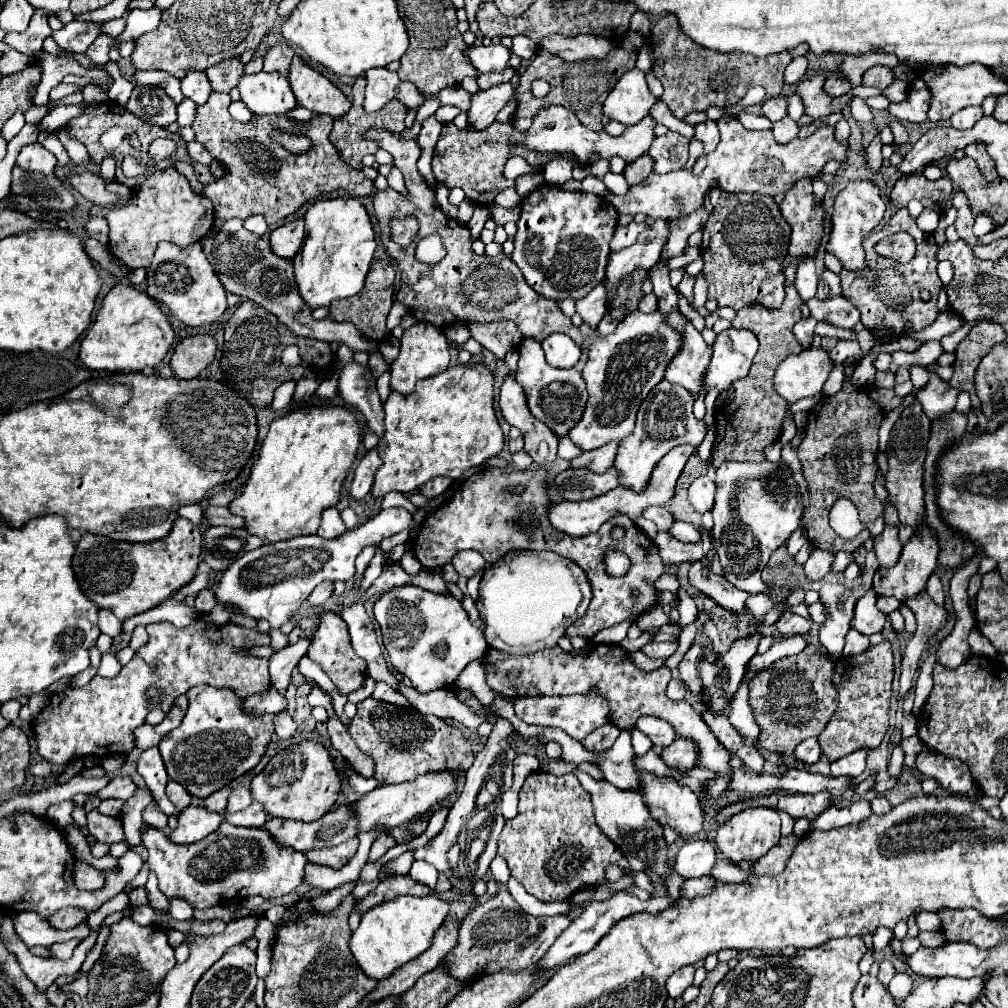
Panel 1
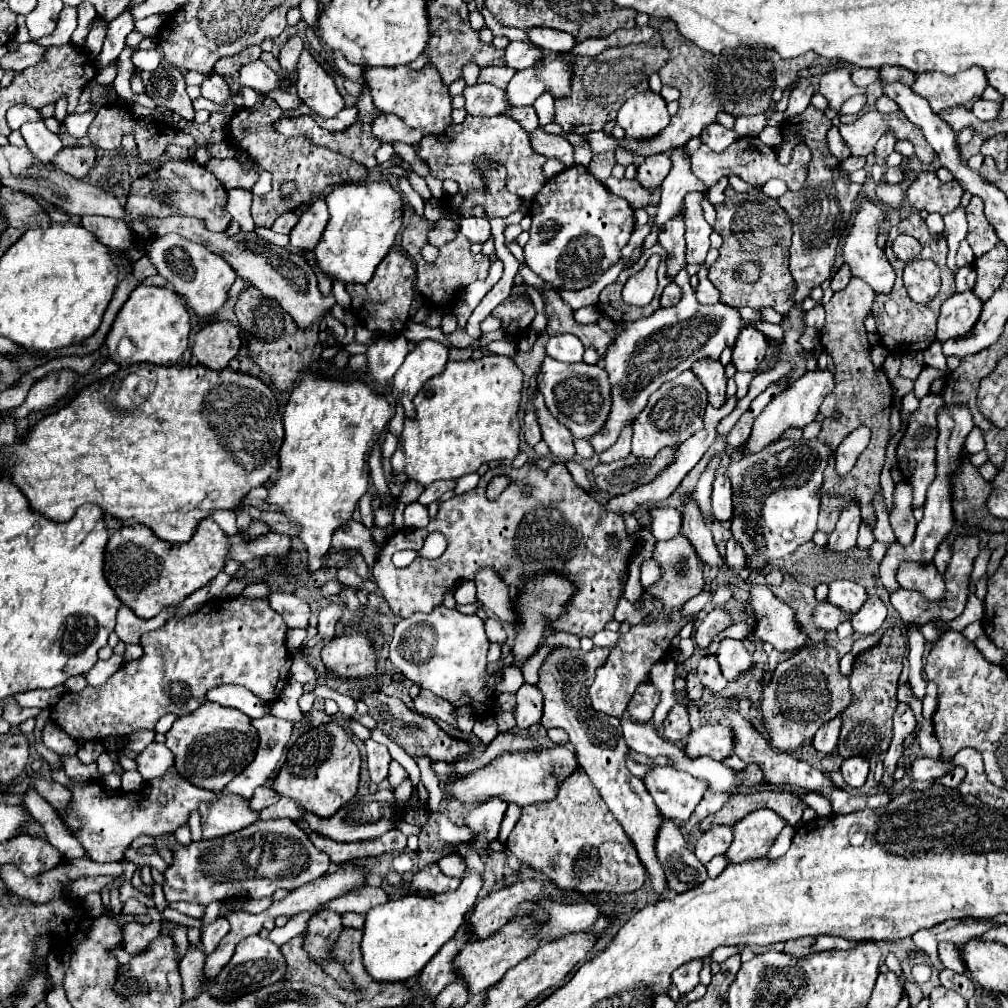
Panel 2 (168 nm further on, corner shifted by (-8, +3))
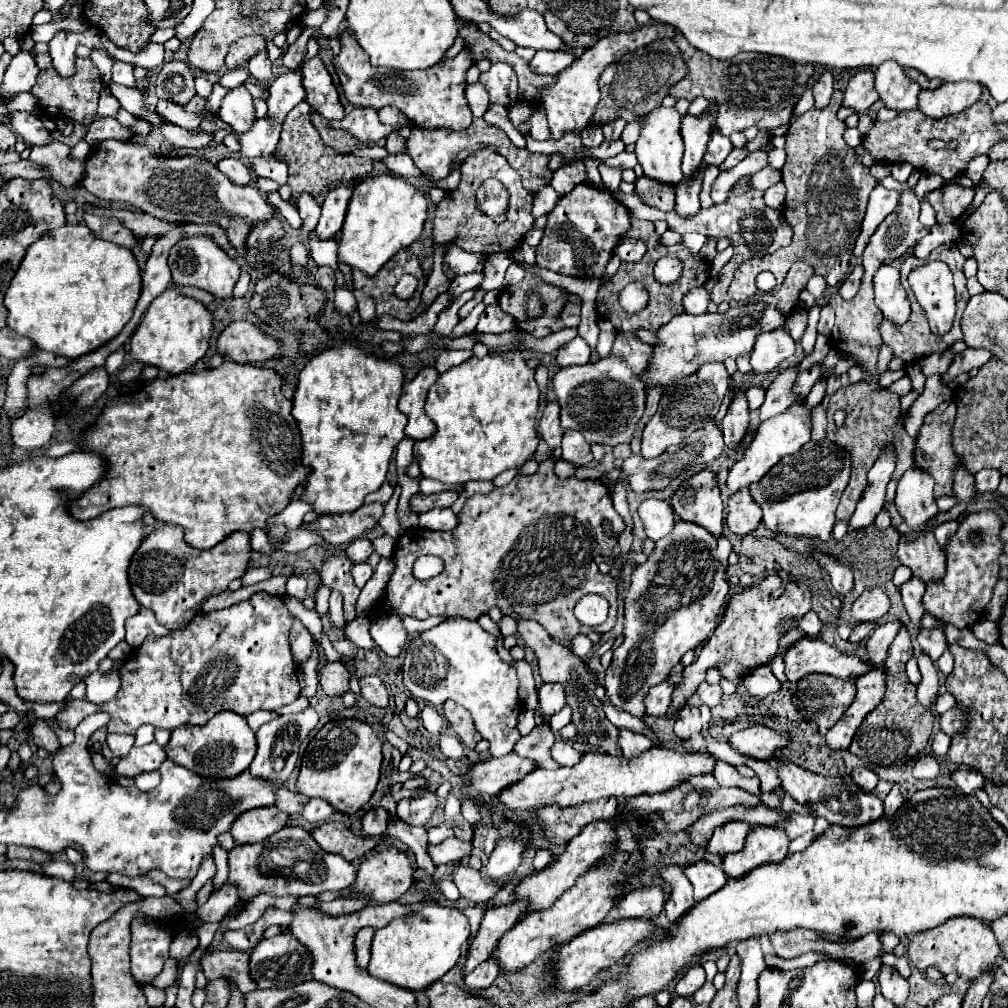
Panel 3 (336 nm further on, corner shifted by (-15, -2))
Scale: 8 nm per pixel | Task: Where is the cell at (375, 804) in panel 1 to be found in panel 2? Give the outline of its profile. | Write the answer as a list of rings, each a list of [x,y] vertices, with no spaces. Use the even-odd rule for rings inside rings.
[[[551,747],[543,751],[529,751],[529,753],[505,753],[497,759],[493,759],[489,765],[479,767],[471,773],[457,775],[451,781],[443,783],[443,791],[457,799],[467,803],[481,803],[493,795],[505,799],[507,803],[519,803],[519,805],[531,805],[549,801],[555,797],[555,787],[559,781],[569,777],[579,767],[575,753],[569,747]]]

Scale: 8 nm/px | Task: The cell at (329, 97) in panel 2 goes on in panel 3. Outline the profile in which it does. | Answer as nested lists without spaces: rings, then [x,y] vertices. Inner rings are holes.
[[[320,56],[304,60],[300,70],[302,70],[302,86],[306,90],[306,102],[326,120],[342,120],[344,108],[338,100],[332,76],[328,74]]]

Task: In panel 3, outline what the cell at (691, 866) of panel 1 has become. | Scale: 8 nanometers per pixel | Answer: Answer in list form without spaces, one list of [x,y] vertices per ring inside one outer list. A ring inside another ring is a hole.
[[[728,822],[714,830],[714,836],[706,848],[710,852],[722,854],[722,856],[728,852],[740,852],[744,848],[748,832],[750,832],[748,822]]]

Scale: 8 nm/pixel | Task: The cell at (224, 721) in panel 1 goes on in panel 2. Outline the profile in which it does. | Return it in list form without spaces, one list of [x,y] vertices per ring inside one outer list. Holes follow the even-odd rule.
[[[205,701],[193,713],[179,717],[173,723],[165,735],[165,745],[175,755],[175,769],[181,773],[181,777],[199,789],[221,793],[223,787],[237,773],[241,773],[249,761],[253,761],[253,753],[257,749],[257,731],[245,713]],[[221,735],[229,737],[221,741]]]

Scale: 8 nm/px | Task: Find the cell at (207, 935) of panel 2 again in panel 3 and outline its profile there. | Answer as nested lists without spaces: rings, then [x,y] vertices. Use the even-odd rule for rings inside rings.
[[[236,950],[210,952],[202,956],[202,968],[208,980],[216,980],[222,976],[236,978],[234,982],[240,986],[244,994],[258,988],[256,982],[252,982],[252,976],[248,976],[248,954],[246,952],[236,952]]]

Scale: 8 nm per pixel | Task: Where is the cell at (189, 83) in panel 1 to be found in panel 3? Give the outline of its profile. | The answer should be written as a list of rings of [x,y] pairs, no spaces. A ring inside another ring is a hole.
[[[244,86],[232,88],[226,94],[218,110],[218,116],[238,134],[248,132],[254,126],[254,122],[258,120],[254,104],[252,104],[252,96]]]

